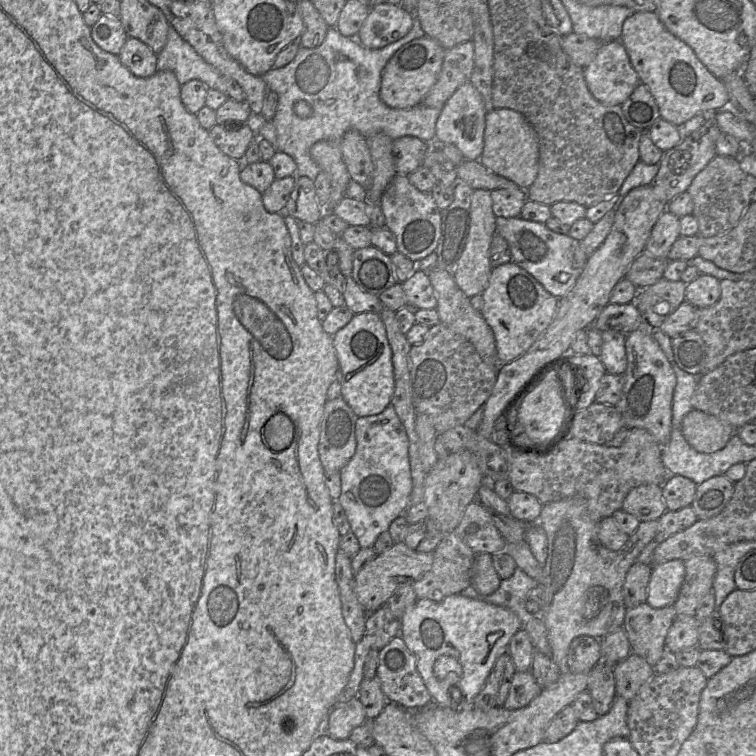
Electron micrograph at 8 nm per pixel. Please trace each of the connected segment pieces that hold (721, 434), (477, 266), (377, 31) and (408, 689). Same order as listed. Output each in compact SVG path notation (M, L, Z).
M693 409L682 419L681 432L694 450L710 454L723 449L736 429L713 415Z
M475 189L471 197L468 239L453 272L456 284L468 298L482 294L488 286L493 269L490 261L490 245L495 234L496 216L492 209L491 191Z
M401 5L370 6L357 40L369 49L383 48L404 37L412 28L413 14Z
M395 636L380 650L377 678L388 702L414 710L432 702L416 667L416 658L401 636Z

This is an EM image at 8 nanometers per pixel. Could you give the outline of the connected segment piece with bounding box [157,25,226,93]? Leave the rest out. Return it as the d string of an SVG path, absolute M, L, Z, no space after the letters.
M170 25L166 44L157 54L157 70L172 71L181 85L191 79L199 79L203 81L207 87L226 93L224 77L213 66L208 64Z

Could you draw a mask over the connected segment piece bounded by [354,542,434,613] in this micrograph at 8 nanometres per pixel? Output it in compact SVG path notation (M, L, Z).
M405 542L394 543L355 573L354 591L359 602L368 613L378 610L402 584L415 582L428 572L432 567L433 558L433 552L416 552Z

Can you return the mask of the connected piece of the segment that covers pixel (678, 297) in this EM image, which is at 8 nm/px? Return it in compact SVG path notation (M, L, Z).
M662 277L655 284L639 289L635 305L643 320L650 327L659 329L661 324L684 302L686 283L669 281Z

